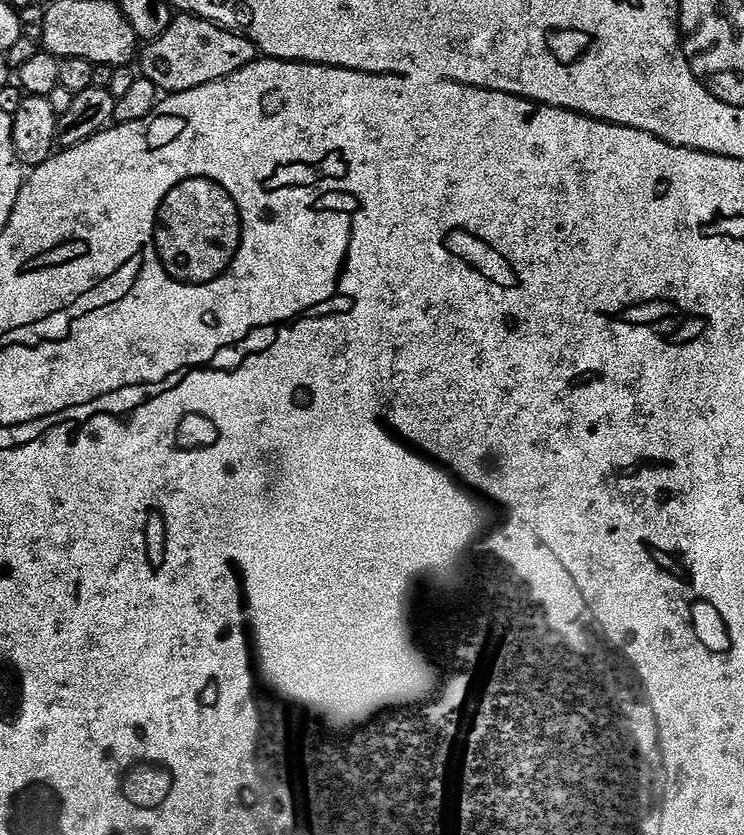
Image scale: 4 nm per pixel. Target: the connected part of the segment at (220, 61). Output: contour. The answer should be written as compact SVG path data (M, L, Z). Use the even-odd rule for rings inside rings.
M187 14L177 15L166 30L166 34L162 34L162 38L151 41L145 48L148 49L145 52L143 49L138 56L138 65L140 64L141 68L139 71L143 79L154 82L156 89L164 94L194 90L194 86L206 86L206 82L226 78L242 70L247 64L257 63L258 60L256 48L245 36L241 36L238 32L231 32L228 28L221 28L218 24L212 24L200 16Z

